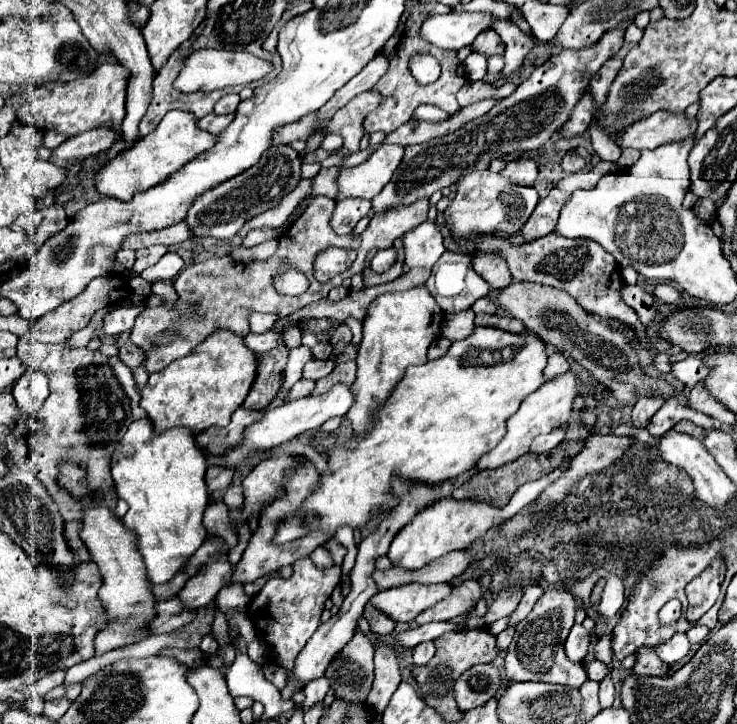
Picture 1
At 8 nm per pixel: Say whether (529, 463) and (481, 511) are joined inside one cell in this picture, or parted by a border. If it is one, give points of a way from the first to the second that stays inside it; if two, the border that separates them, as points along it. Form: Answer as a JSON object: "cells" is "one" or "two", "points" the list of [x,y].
{"cells":"two","points":[[457,498],[479,498],[489,502],[492,506],[504,507],[508,505],[508,502],[518,488],[526,484],[526,482],[539,480],[556,469]]}

